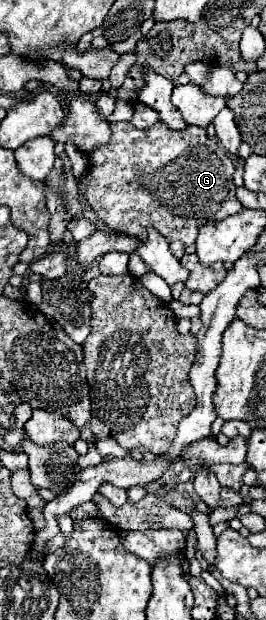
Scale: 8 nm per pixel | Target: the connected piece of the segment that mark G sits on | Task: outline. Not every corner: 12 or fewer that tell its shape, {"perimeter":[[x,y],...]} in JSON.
{"perimeter":[[111,124],[87,200],[143,242],[241,212],[203,128]]}

